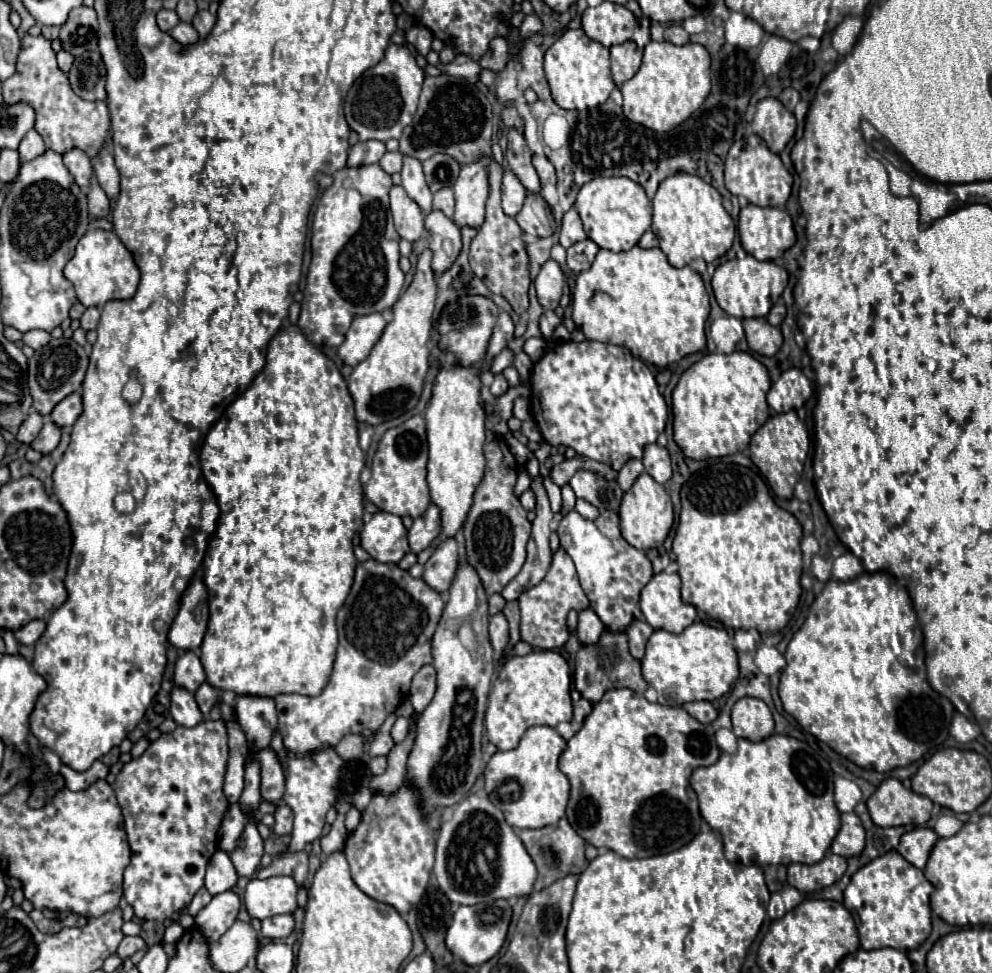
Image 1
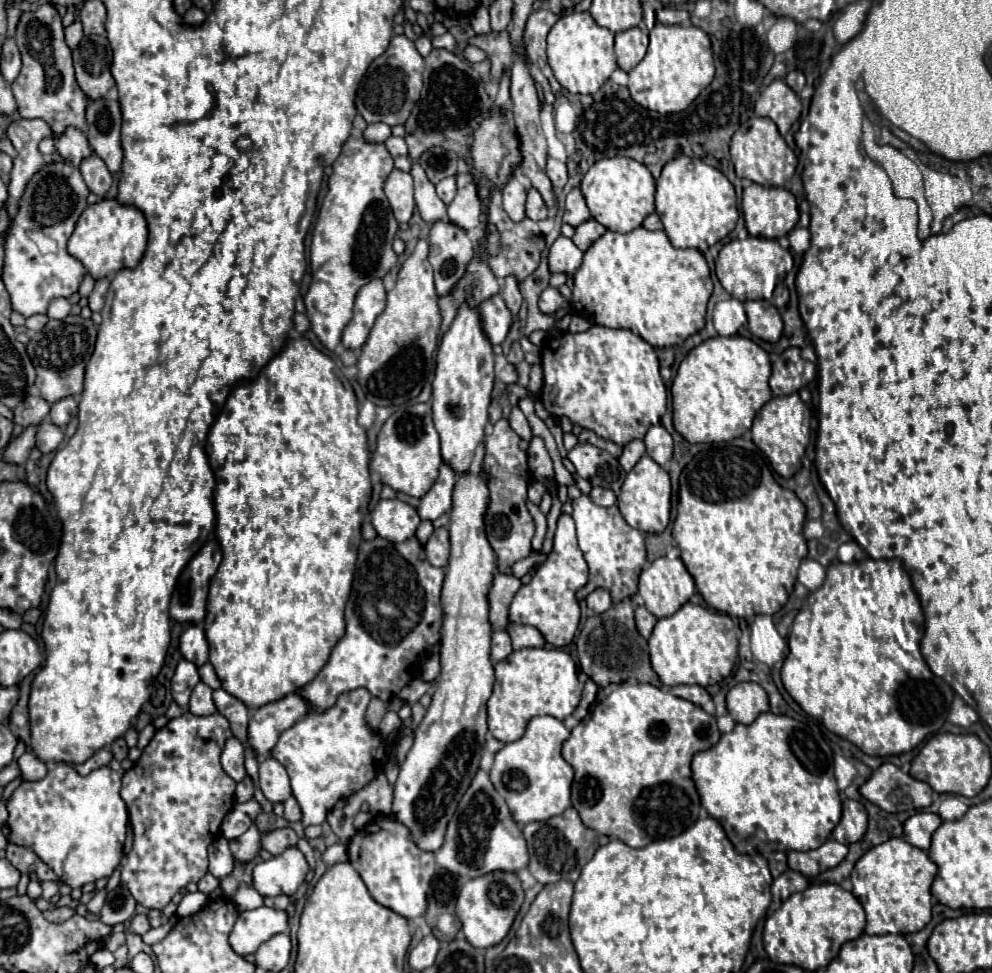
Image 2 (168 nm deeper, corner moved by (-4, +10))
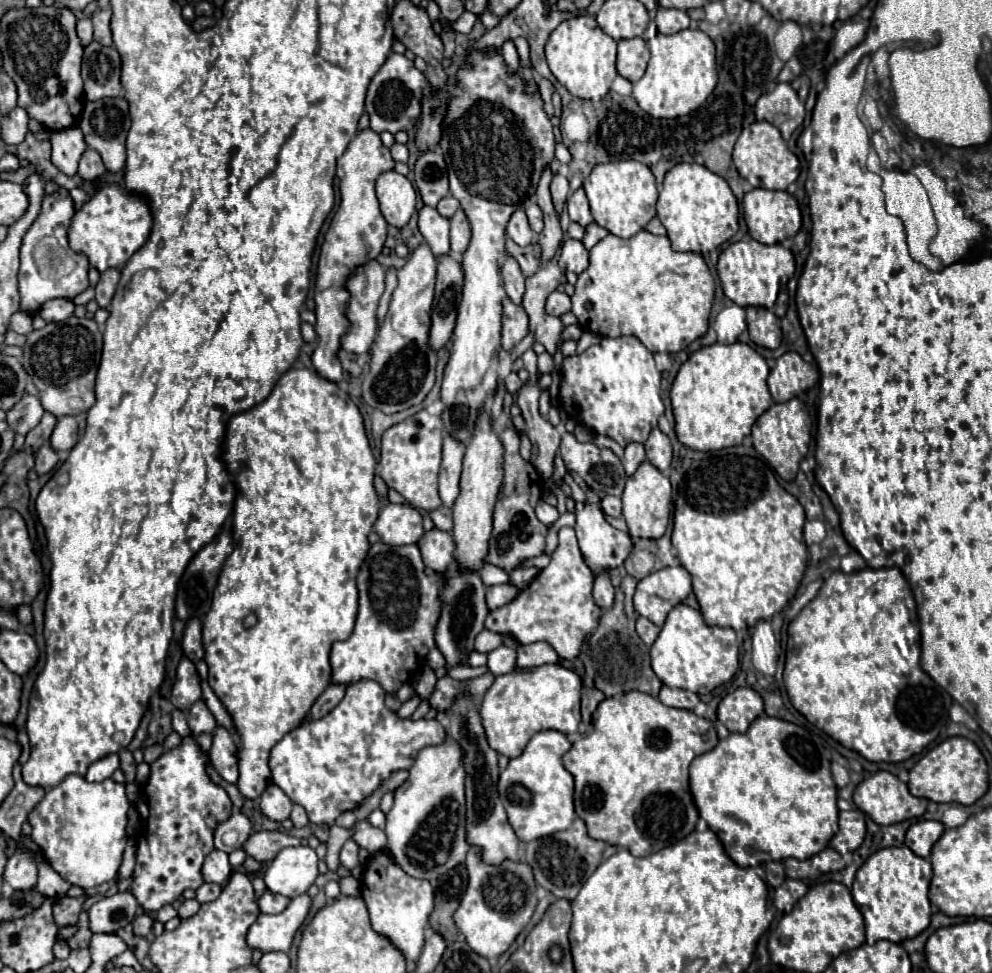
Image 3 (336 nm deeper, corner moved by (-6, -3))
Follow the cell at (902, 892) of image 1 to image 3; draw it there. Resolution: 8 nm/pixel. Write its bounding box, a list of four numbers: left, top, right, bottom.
[853,846,933,944]

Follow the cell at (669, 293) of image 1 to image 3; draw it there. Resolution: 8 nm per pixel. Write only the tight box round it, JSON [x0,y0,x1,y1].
[573,230,715,352]

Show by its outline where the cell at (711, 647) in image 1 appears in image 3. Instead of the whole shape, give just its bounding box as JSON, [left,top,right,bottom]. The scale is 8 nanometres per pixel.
[651,602,739,694]

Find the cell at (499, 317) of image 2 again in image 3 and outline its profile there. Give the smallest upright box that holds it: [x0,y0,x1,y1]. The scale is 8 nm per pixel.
[501,298,529,350]

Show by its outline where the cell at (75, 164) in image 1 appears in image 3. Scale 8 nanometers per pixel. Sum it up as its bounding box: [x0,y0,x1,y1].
[51,126,87,176]

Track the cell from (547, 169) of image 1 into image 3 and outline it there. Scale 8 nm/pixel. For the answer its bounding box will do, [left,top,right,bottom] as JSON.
[551,174,569,214]

